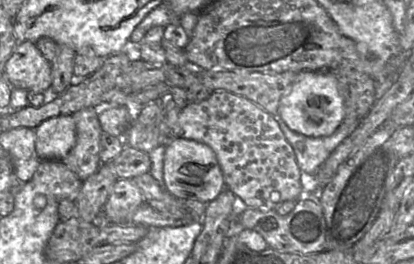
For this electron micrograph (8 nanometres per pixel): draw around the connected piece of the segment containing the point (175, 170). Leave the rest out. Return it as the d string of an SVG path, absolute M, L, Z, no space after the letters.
M175 138L166 145L163 179L166 190L183 201L198 200L208 204L225 188L223 173L215 152L202 142L184 138Z

